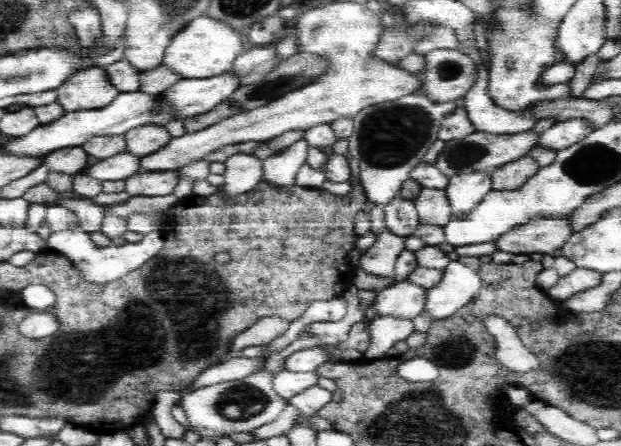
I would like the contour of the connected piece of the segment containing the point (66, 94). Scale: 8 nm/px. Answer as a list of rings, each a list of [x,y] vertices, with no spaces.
[[[103,67],[81,68],[64,79],[56,89],[56,101],[66,112],[105,106],[120,92]]]

